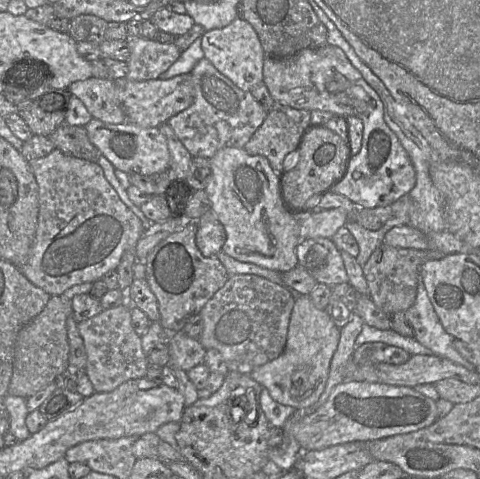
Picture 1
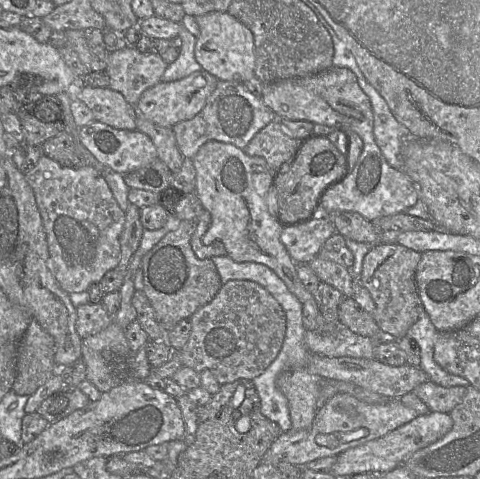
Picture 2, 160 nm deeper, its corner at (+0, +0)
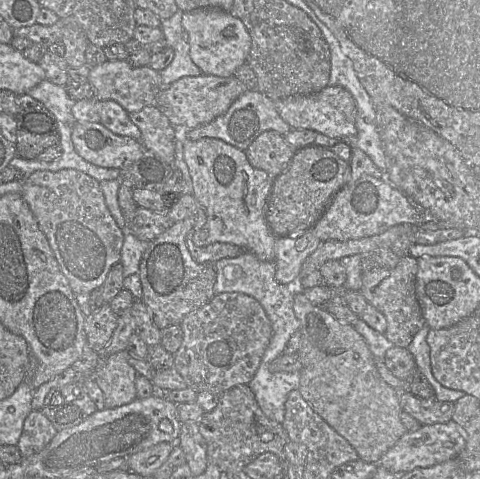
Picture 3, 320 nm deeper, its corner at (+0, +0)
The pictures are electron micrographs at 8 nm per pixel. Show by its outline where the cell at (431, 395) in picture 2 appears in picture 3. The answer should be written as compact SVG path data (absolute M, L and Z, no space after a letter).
M410 391L400 392L403 411L414 417L421 425L445 423L452 420L455 403L443 402L436 397L423 399Z

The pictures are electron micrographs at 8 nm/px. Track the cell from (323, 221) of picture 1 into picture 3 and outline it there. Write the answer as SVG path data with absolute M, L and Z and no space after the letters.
M309 231L295 238L275 242L275 279L280 284L295 285L307 257L322 241Z

